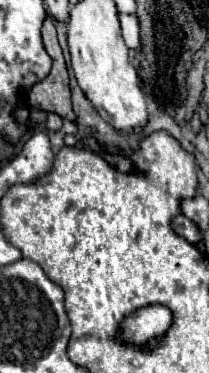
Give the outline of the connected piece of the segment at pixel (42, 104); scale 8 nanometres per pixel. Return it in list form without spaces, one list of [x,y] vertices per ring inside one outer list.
[[[47,16],[47,20],[43,22],[41,28],[41,36],[43,36],[43,44],[45,50],[49,52],[51,60],[53,60],[53,68],[49,72],[49,76],[35,84],[29,94],[27,94],[27,104],[45,112],[55,112],[61,118],[67,118],[71,122],[75,122],[75,114],[71,108],[71,92],[69,92],[69,76],[67,76],[67,68],[65,68],[65,60],[57,42],[57,34],[55,34],[55,22],[51,16]]]

